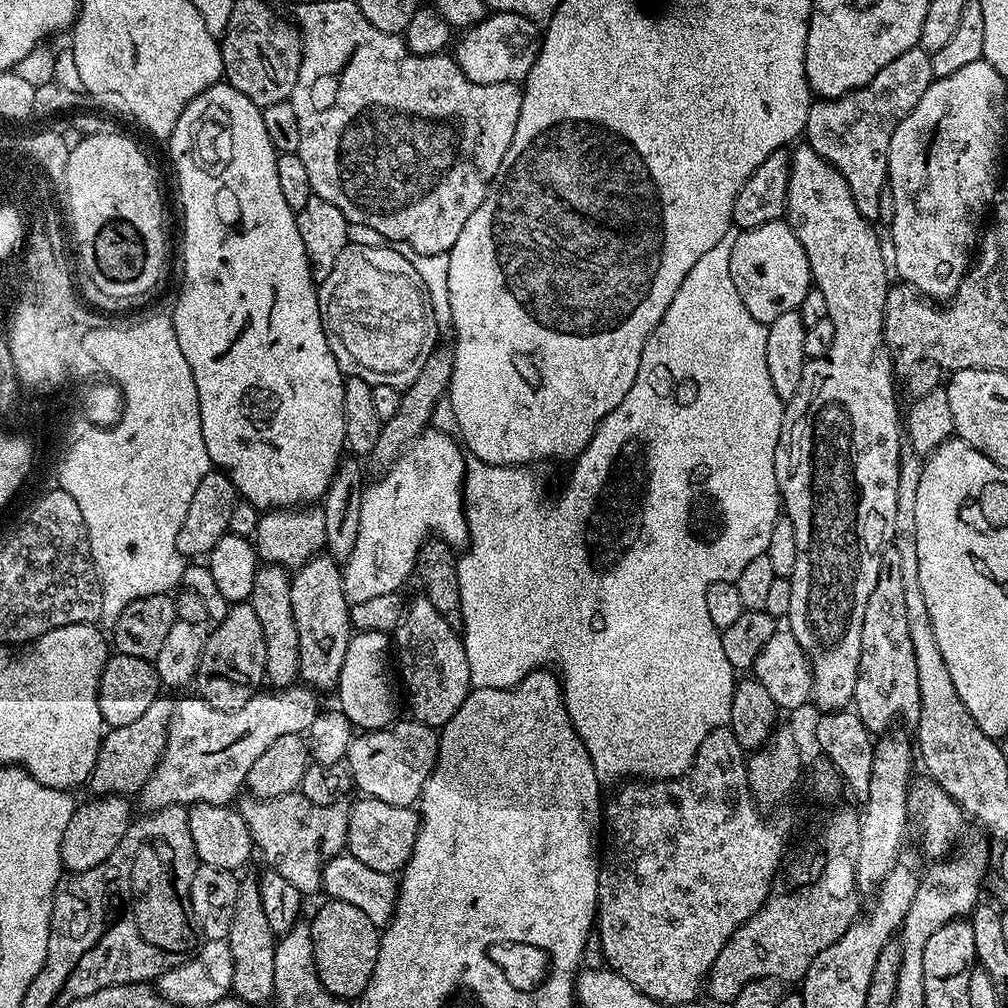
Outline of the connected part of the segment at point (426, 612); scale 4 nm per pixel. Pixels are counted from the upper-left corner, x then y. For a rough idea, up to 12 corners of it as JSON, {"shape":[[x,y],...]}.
{"shape":[[420,594],[394,632],[411,719],[437,730],[473,689],[461,633]]}

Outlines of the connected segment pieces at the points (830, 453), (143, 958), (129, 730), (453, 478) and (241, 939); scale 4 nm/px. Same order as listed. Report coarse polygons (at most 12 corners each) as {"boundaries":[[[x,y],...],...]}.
{"boundaries":[[[791,153],[786,222],[834,346],[774,454],[811,703],[852,704],[892,543],[890,264],[839,170]],[[188,808],[52,895],[56,1004],[195,956]],[[173,697],[108,728],[86,785],[135,797],[162,758]],[[429,426],[362,498],[349,605],[469,543],[466,452]],[[257,877],[240,882],[227,942],[232,992],[250,1006],[274,993],[277,933]]]}

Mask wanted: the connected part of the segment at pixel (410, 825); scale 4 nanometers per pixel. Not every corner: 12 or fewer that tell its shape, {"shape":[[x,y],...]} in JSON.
{"shape":[[364,796],[348,808],[347,855],[387,876],[408,865],[415,807]]}

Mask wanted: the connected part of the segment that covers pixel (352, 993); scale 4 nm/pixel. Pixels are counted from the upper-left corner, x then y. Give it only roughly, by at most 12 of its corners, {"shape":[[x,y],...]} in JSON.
{"shape":[[327,899],[310,919],[316,973],[355,1001],[378,962],[381,929]]}

